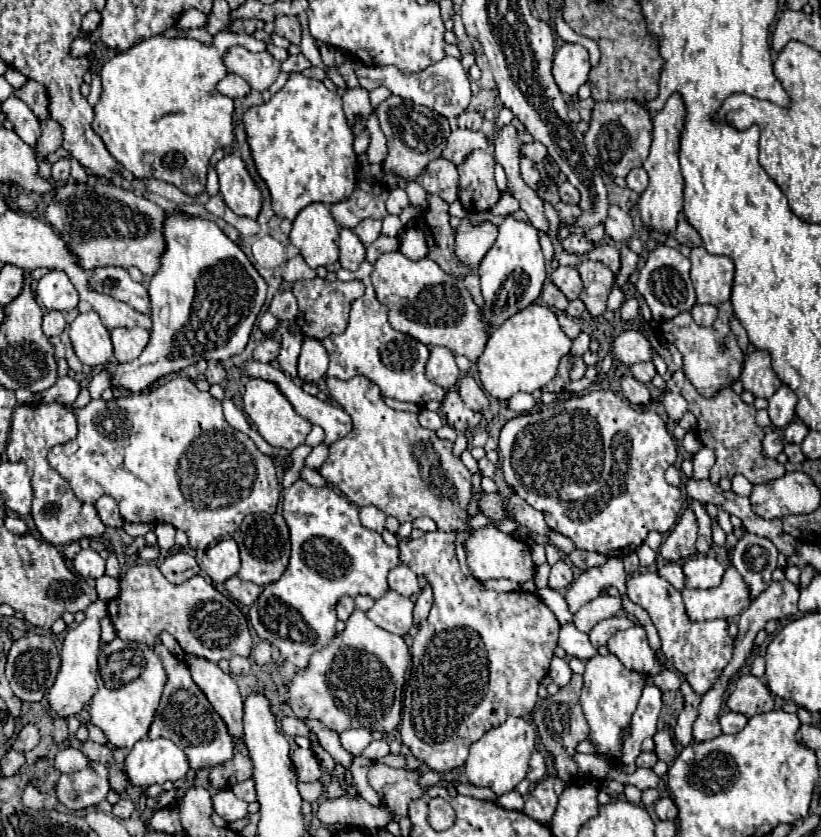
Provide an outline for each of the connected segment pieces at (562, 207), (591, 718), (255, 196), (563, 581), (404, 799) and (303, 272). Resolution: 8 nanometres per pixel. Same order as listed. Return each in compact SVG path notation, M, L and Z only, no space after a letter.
M560 202L560 204L558 204L558 214L560 214L562 222L564 222L566 226L570 226L574 220L578 220L578 218L580 218L582 210L580 210L580 206L576 206L576 204Z
M598 654L586 662L584 690L580 696L580 704L584 710L584 718L588 720L588 726L590 726L588 740L596 744L598 752L608 756L612 762L620 758L620 750L622 750L620 734L622 734L622 728L630 724L630 718L638 706L642 688L644 688L642 676L632 670L626 670L614 654L606 654L606 656Z
M228 154L216 164L220 180L220 196L224 204L244 218L256 218L260 212L260 190L256 188L252 176L248 174L242 158L238 154Z
M556 562L554 566L552 566L552 570L550 570L550 582L548 582L548 588L552 588L552 590L562 590L562 588L566 588L566 586L570 586L572 584L572 570L570 570L570 566L566 564L566 562Z
M374 764L368 770L368 784L378 792L388 810L404 816L408 812L408 802L424 792L424 788L418 784L420 776L420 770L396 770L384 764Z
M294 256L286 262L286 268L284 268L284 280L286 282L296 282L296 280L306 280L306 278L314 278L316 276L316 270L312 270L302 256Z

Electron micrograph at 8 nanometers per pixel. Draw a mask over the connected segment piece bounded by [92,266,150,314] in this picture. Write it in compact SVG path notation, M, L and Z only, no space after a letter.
M120 266L96 268L92 276L92 288L126 302L140 314L150 314L148 288L142 282L134 282Z

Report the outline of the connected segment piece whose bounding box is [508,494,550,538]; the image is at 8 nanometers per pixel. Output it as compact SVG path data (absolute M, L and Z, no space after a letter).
M512 496L510 502L508 502L508 510L512 512L512 518L522 526L526 528L528 532L532 534L538 534L540 538L548 538L550 536L550 528L548 524L544 522L544 514L534 510L528 502L524 502L520 496Z

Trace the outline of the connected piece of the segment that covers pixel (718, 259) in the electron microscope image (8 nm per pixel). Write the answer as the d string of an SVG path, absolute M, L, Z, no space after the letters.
M702 246L692 248L690 278L696 288L698 304L718 306L730 300L734 264L726 256L712 256Z

